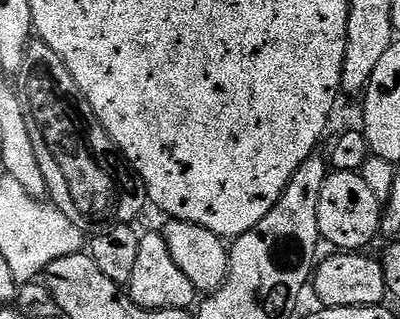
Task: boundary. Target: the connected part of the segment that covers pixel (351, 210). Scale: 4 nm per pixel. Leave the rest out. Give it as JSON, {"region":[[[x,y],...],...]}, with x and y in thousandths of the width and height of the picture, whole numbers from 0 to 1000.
{"region":[[[835,533],[833,539],[818,542],[815,561],[810,564],[810,589],[800,589],[800,652],[790,652],[790,690],[795,693],[795,730],[808,762],[828,759],[835,768],[833,781],[845,790],[905,790],[918,781],[915,768],[933,752],[935,743],[948,743],[955,718],[955,665],[960,655],[960,633],[943,621],[930,589],[923,586],[910,552],[903,539],[883,533],[880,539],[860,539],[858,533]]]}

